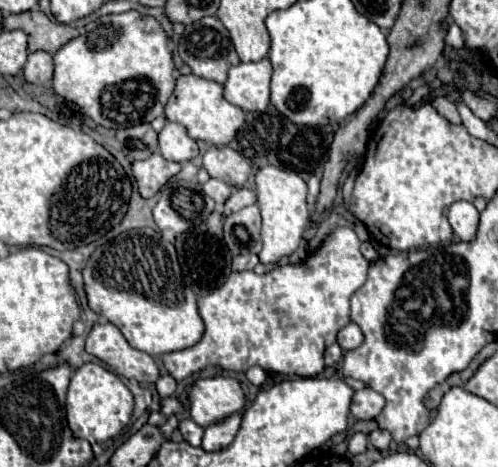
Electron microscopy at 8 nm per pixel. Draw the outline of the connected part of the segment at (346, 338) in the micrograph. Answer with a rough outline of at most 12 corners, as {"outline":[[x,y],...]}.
{"outline":[[357,324],[339,332],[337,342],[343,350],[363,344],[363,332]]}

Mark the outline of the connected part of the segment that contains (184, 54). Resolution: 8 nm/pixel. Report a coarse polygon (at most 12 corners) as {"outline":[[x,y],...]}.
{"outline":[[215,16],[185,28],[179,54],[193,74],[225,84],[239,62]]}

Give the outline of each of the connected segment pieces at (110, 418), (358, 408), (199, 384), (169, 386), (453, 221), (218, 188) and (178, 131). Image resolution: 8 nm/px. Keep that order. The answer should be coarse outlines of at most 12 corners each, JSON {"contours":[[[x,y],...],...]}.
{"contours":[[[99,364],[71,376],[75,438],[105,442],[131,420],[133,394]],[[371,388],[355,392],[351,414],[375,420],[385,408],[383,396]],[[199,378],[189,414],[201,426],[243,412],[235,378]],[[169,374],[155,382],[161,398],[173,396],[177,388]],[[471,202],[449,208],[449,224],[459,240],[475,240],[479,212]],[[211,178],[203,192],[217,204],[223,204],[233,188]],[[177,122],[159,132],[159,152],[165,160],[187,162],[199,146]]]}

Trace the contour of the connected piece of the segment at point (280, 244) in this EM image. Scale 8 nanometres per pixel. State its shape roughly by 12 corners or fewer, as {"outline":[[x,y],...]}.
{"outline":[[293,170],[255,176],[261,264],[291,256],[309,224]]}

